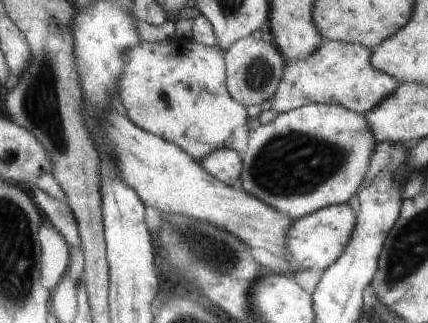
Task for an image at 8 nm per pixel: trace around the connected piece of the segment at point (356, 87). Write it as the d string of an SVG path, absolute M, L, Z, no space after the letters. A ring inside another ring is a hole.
M326 41L319 46L315 54L311 54L307 60L286 60L283 70L283 80L279 84L278 91L271 98L271 110L276 110L278 115L304 107L310 104L343 106L349 112L363 113L373 110L382 101L394 92L398 87L398 80L393 80L387 73L379 72L371 63L371 50L356 44L345 44L339 41Z

